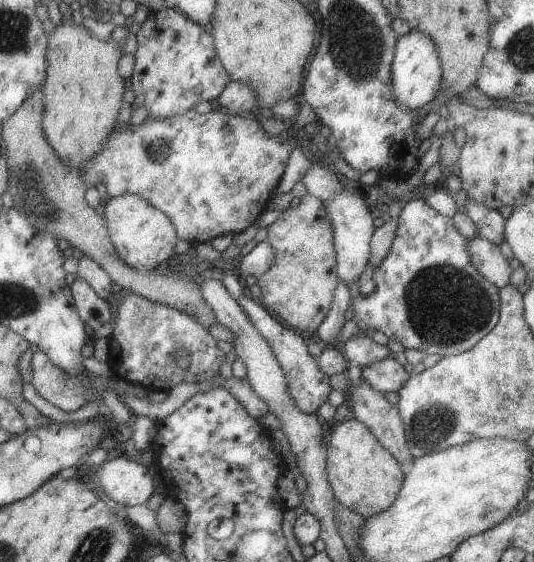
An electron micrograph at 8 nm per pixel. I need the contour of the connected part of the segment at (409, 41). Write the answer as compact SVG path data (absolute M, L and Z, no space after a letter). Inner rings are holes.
M410 31L408 35L398 37L390 73L392 73L392 97L402 109L418 111L428 101L434 101L434 97L438 97L438 91L442 87L442 63L434 41L420 31Z

